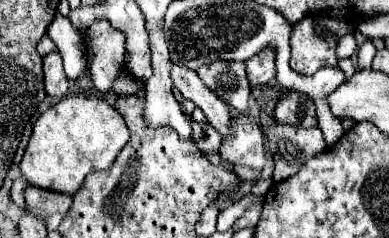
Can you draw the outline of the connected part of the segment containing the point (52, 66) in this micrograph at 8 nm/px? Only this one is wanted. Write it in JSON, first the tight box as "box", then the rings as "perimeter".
{"box":[44,53,68,99],"perimeter":[[[50,53],[44,57],[44,85],[50,97],[62,99],[68,89],[68,77],[62,67],[60,53]]]}

